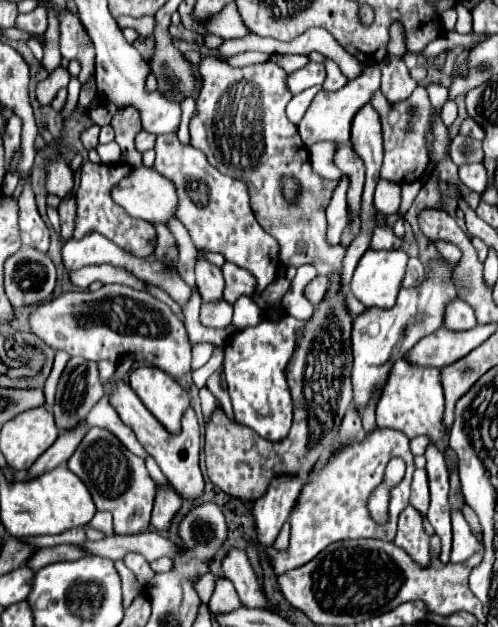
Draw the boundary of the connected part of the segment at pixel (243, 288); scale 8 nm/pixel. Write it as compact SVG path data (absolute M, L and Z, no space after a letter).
M225 263L221 267L223 277L225 277L225 299L229 303L235 303L239 295L251 295L255 291L255 277L247 273L245 269L239 269L237 265Z

